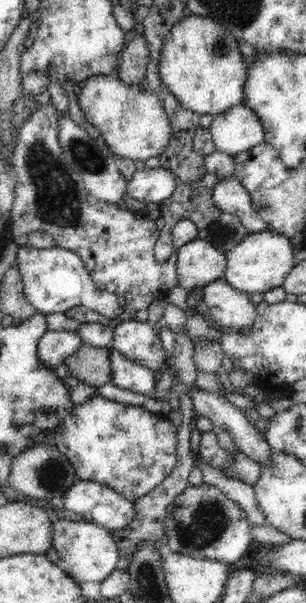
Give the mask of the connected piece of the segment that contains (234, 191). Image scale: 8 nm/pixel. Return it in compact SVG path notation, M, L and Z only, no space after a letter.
M233 173L228 179L222 179L214 185L212 200L220 209L237 215L250 234L262 233L270 229L254 211L248 190L235 178Z

